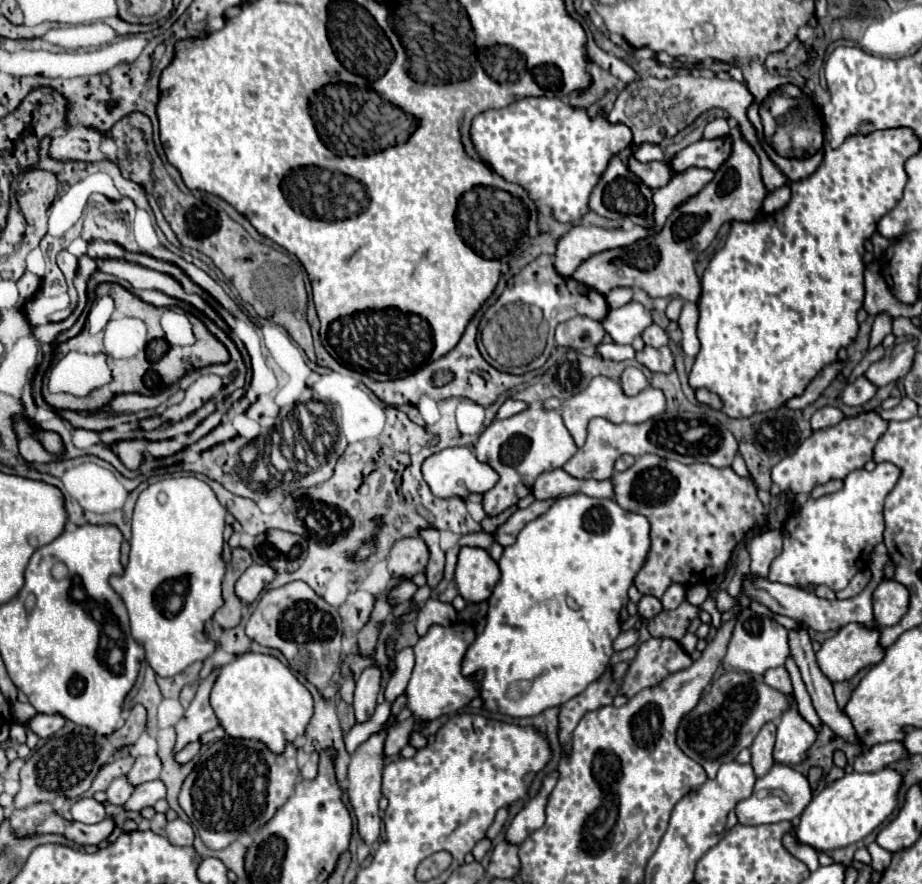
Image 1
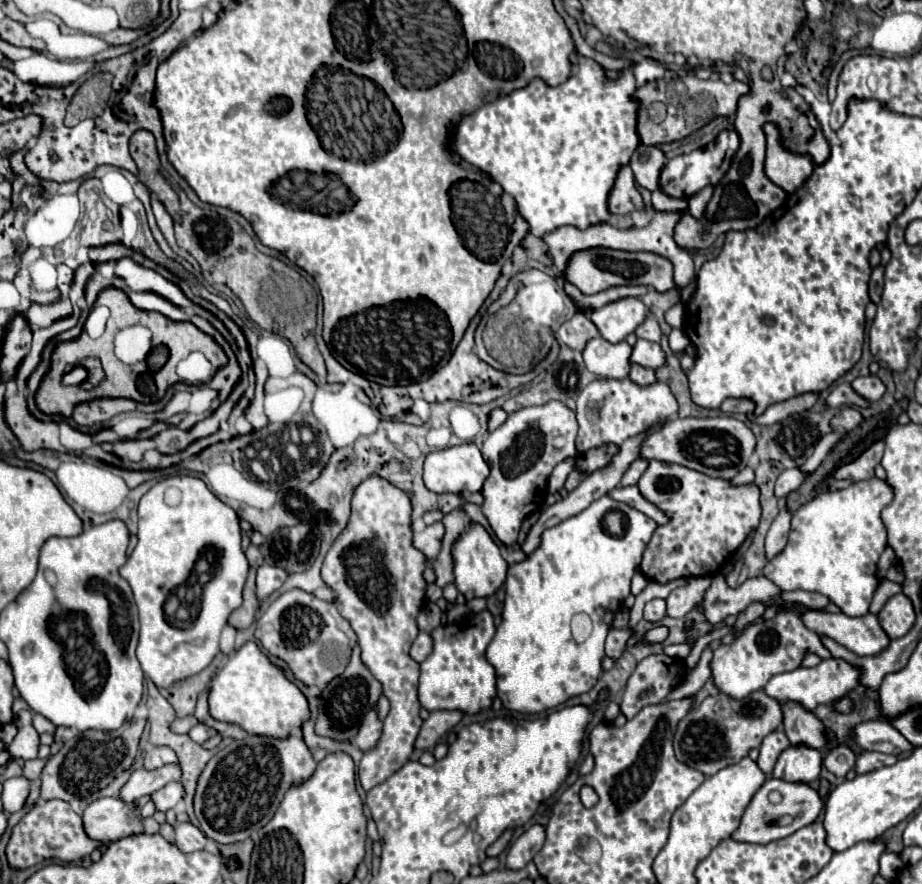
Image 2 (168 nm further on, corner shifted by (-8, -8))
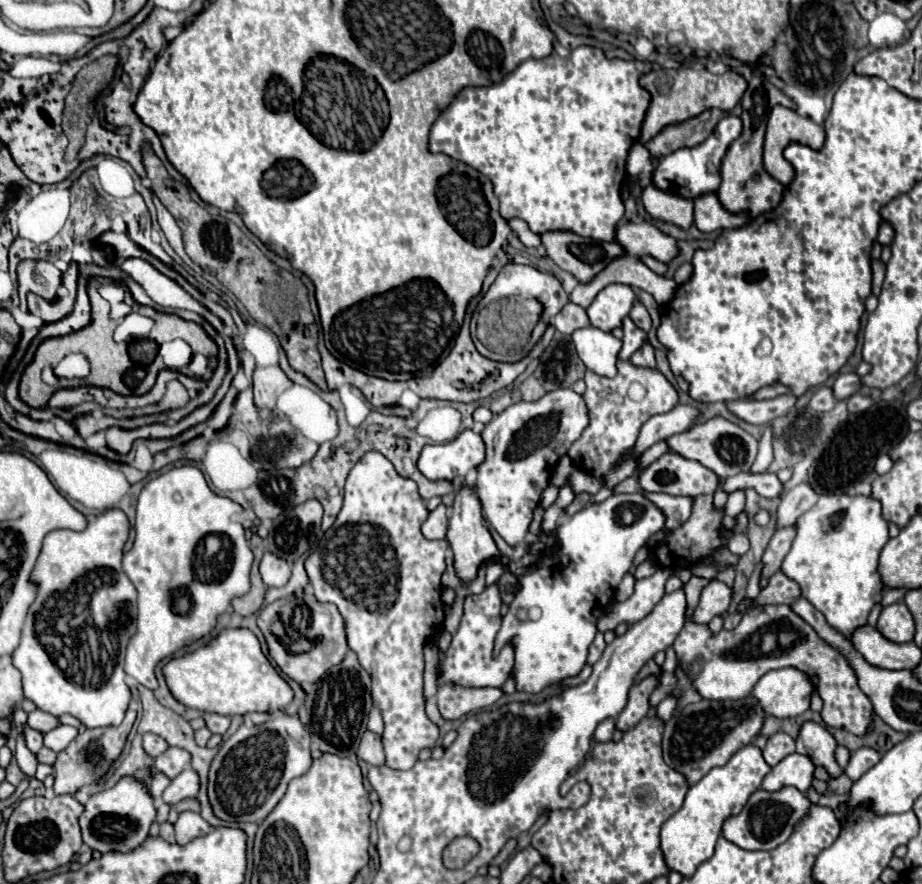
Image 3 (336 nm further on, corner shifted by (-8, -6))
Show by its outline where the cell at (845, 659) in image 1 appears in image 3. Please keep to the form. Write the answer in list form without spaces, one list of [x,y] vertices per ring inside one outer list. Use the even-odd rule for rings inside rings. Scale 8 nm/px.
[[[794,667],[768,671],[752,689],[752,695],[762,705],[762,711],[778,719],[804,713],[810,707],[810,693],[812,683]]]

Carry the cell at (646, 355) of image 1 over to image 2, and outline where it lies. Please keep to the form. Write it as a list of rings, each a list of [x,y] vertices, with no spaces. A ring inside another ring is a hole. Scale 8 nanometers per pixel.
[[[638,339],[634,353],[632,353],[632,363],[638,363],[648,369],[660,369],[666,365],[666,355],[658,343],[650,343],[644,339]]]

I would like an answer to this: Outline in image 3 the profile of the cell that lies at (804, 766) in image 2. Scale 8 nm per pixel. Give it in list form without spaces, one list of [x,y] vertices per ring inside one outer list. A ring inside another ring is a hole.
[[[792,753],[784,757],[772,771],[764,777],[762,789],[764,791],[780,791],[782,787],[796,787],[798,791],[806,793],[814,777],[814,763],[800,753]]]

